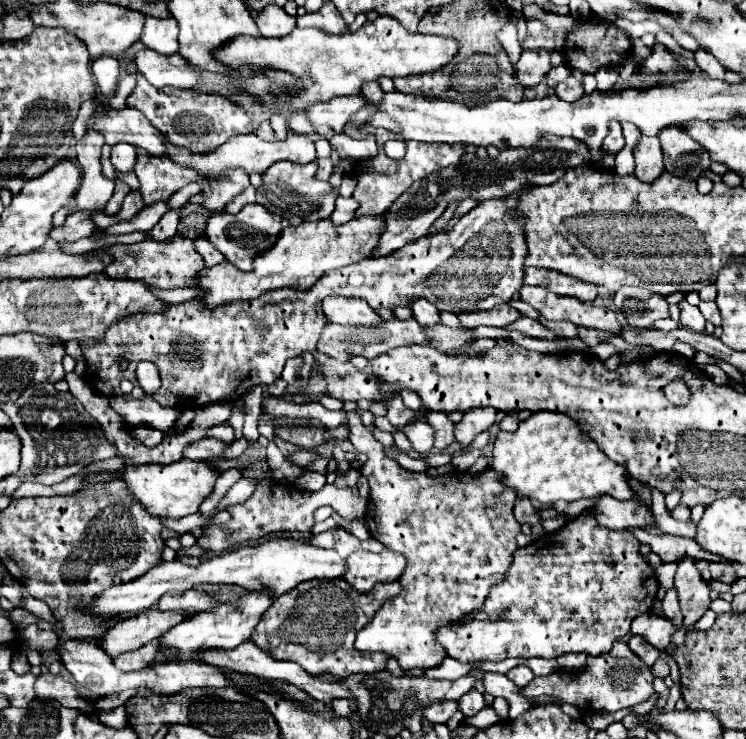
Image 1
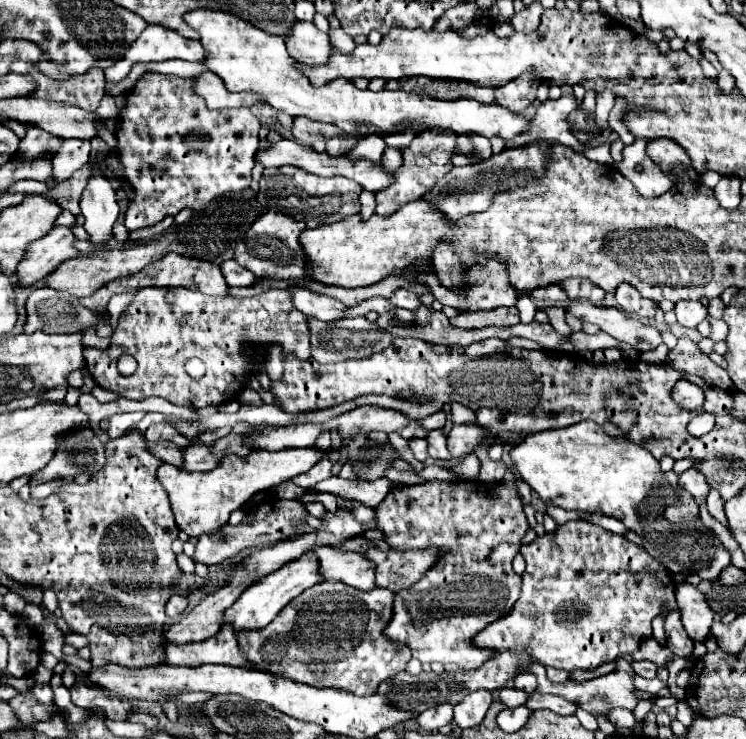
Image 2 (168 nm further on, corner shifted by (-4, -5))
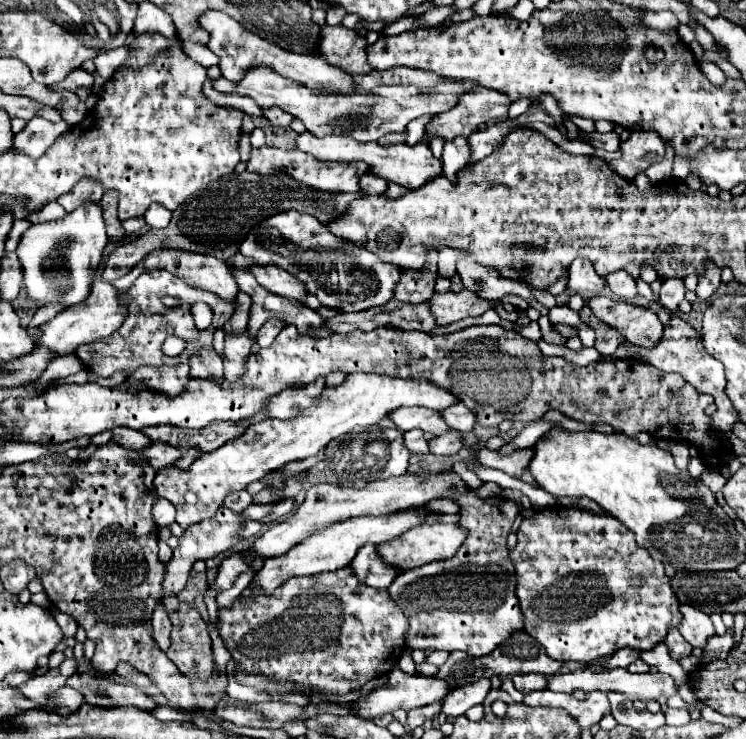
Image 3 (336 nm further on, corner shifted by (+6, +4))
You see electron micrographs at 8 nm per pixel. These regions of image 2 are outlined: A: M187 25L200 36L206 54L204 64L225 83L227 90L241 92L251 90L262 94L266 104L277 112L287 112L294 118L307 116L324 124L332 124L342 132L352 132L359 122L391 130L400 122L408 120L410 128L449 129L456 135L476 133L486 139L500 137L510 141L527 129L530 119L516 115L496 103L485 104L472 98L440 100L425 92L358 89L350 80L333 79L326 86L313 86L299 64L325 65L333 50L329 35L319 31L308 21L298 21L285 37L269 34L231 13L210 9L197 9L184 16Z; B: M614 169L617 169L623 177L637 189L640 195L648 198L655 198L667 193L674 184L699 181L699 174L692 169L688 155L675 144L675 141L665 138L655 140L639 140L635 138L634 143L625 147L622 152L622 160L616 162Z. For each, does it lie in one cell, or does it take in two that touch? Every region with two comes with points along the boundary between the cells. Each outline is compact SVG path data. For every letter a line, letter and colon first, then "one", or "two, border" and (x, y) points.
A: two, border (284, 37), (286, 50), (299, 63)
B: two, border (648, 140), (645, 146), (646, 155), (673, 184)

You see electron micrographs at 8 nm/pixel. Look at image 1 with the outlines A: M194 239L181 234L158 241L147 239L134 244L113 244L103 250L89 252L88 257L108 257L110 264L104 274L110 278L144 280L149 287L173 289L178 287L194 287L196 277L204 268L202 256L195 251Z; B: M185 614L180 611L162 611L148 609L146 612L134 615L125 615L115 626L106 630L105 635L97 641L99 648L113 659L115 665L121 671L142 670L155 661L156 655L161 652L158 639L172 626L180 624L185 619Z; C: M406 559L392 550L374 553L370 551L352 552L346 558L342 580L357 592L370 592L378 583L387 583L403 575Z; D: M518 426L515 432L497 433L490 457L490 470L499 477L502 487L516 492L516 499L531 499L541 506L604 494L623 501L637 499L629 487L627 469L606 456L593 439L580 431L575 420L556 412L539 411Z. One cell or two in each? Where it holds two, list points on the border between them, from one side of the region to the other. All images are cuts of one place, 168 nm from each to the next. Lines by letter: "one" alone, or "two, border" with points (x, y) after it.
A: one
B: two, border (157, 639), (148, 641), (136, 649), (124, 651), (113, 659)
C: one
D: one

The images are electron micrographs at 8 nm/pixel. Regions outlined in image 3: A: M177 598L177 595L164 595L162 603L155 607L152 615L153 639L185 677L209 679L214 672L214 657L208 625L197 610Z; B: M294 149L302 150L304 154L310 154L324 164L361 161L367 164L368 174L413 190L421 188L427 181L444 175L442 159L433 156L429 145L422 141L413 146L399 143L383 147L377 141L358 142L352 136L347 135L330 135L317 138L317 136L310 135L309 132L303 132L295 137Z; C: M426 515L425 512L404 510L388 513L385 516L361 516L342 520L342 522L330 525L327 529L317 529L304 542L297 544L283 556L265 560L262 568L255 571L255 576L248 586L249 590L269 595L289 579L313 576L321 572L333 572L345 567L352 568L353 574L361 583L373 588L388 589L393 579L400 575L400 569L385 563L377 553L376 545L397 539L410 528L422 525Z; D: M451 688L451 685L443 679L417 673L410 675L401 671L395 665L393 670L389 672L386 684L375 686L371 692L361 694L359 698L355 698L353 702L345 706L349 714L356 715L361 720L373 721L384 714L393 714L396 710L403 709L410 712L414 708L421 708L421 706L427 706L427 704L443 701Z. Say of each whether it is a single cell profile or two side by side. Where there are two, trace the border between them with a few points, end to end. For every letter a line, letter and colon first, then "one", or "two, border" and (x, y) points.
A: two, border (162, 603), (171, 622), (169, 644), (166, 651)
B: one
C: two, border (375, 545), (372, 543), (363, 545), (350, 560), (348, 566)
D: one

